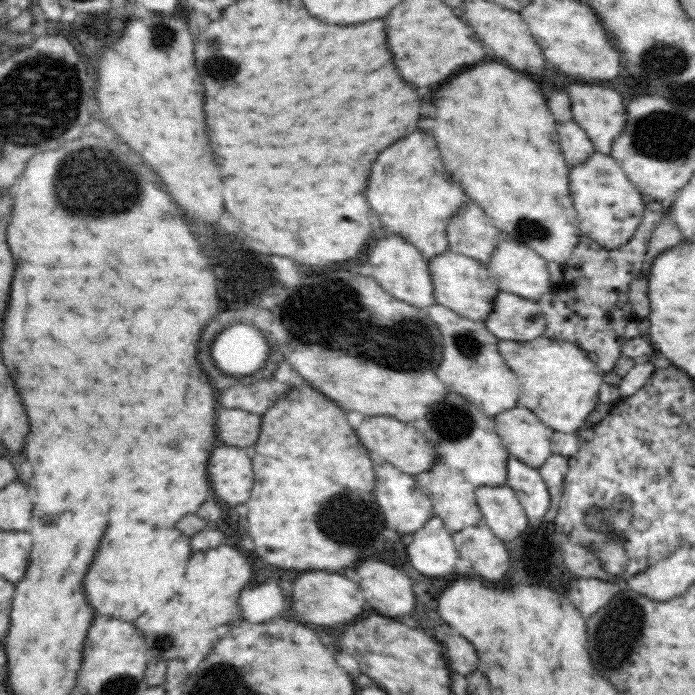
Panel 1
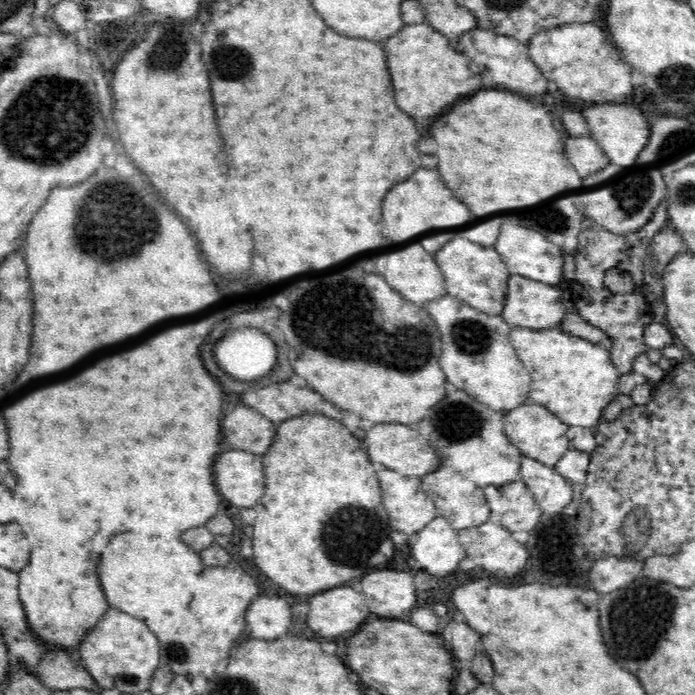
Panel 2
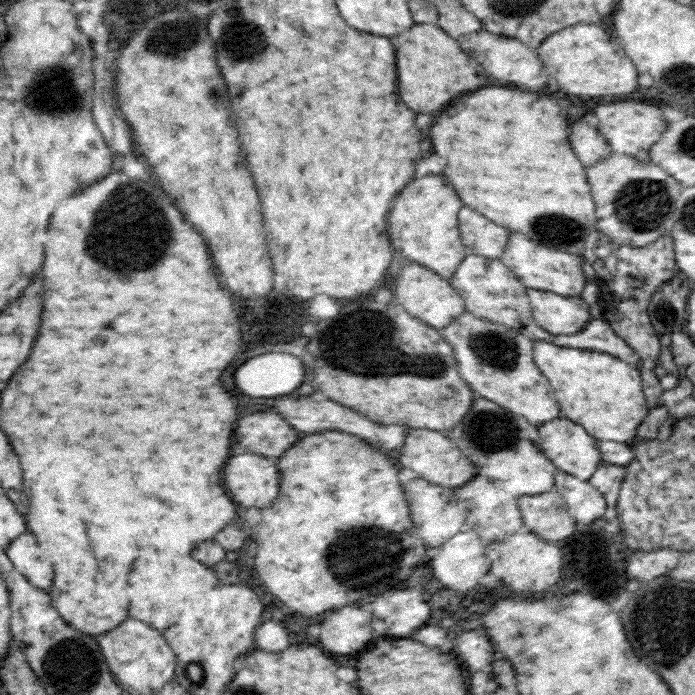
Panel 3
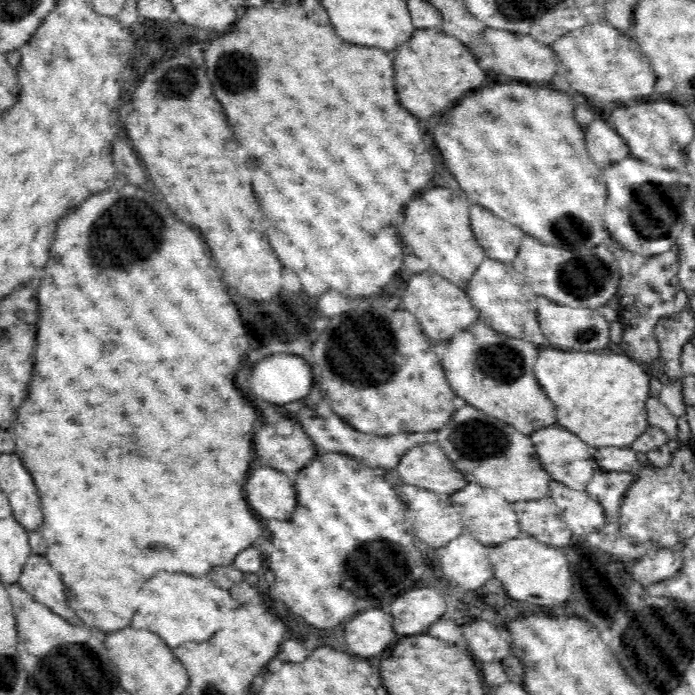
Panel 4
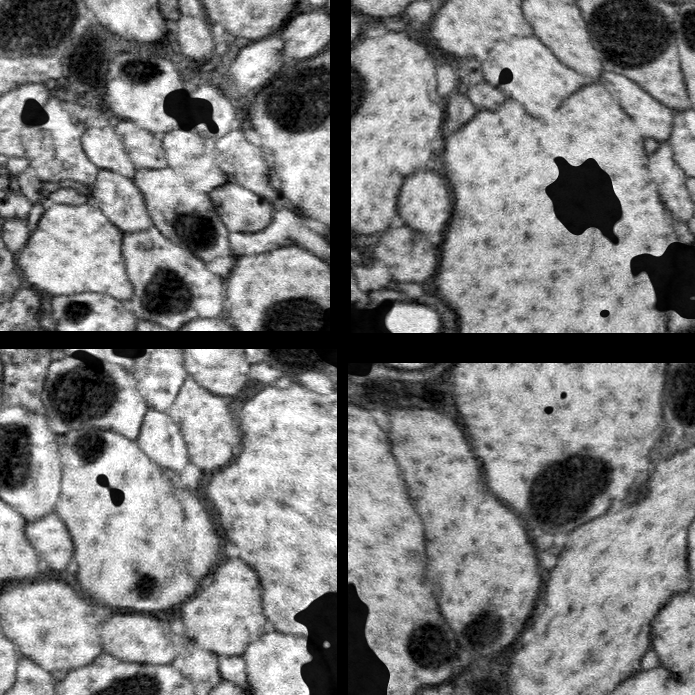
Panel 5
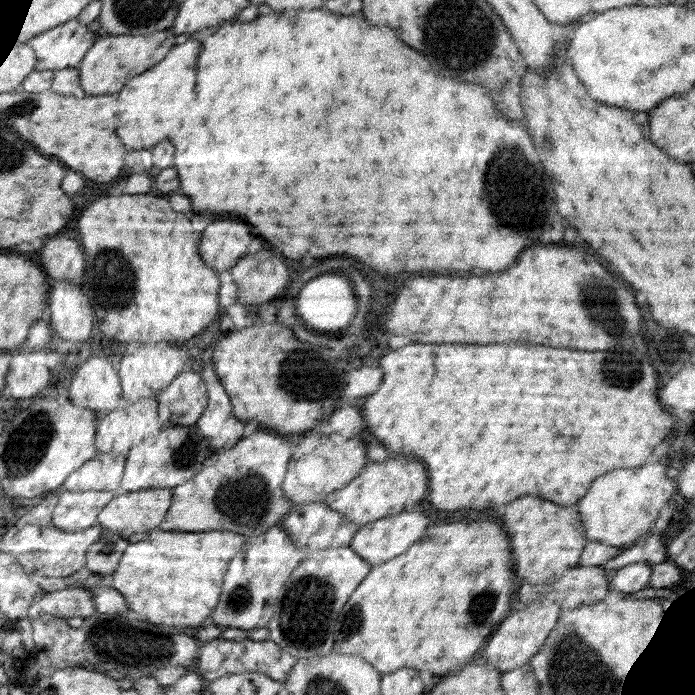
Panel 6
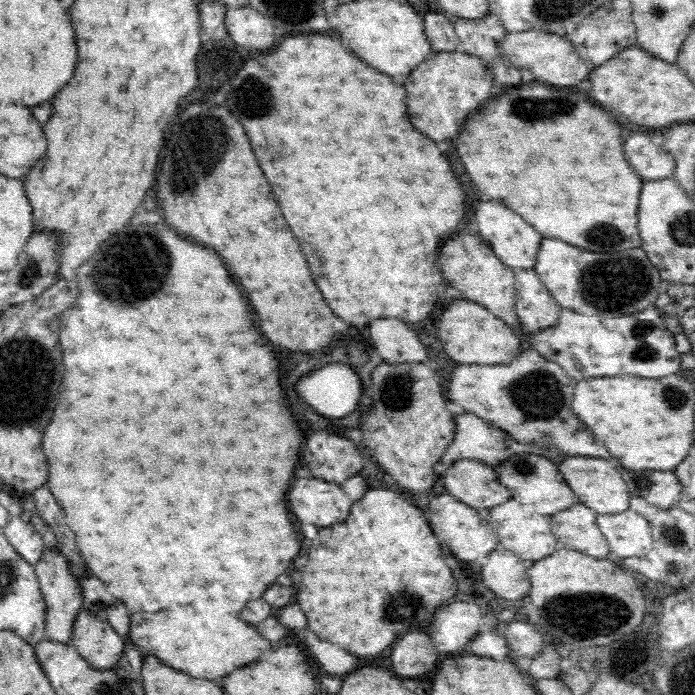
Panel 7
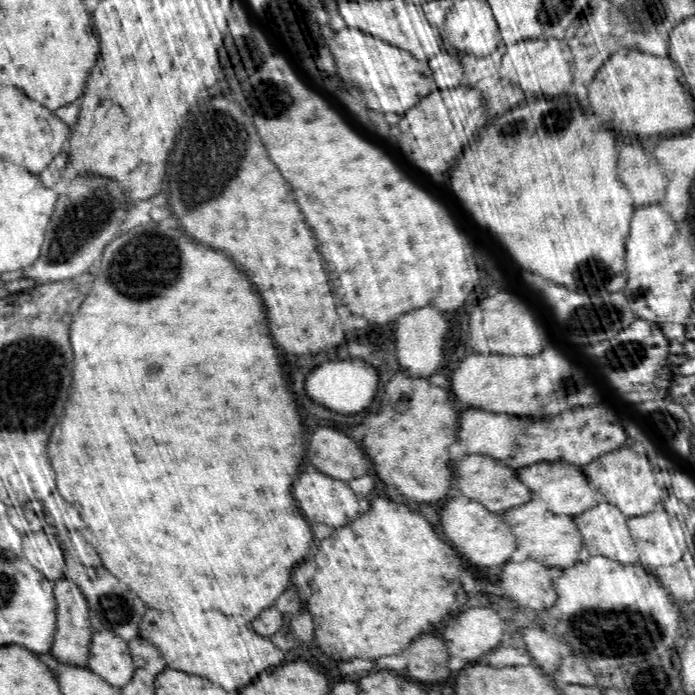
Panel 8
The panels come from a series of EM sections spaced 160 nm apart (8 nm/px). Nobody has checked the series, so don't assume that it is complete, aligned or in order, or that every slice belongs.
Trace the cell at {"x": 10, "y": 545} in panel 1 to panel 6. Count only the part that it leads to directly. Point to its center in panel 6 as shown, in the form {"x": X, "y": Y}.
{"x": 222, "y": 1}

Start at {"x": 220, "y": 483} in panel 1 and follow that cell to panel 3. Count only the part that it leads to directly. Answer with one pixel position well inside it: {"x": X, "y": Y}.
{"x": 250, "y": 477}

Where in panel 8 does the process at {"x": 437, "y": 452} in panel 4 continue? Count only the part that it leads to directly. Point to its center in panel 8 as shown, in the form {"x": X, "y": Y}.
{"x": 492, "y": 486}

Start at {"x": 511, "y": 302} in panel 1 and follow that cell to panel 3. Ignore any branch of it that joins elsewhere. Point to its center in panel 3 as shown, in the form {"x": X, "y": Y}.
{"x": 557, "y": 315}

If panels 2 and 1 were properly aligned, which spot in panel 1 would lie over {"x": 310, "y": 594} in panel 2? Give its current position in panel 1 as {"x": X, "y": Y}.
{"x": 314, "y": 588}

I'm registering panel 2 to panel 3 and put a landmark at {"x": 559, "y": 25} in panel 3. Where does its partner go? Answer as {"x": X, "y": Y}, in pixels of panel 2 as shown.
{"x": 565, "y": 31}

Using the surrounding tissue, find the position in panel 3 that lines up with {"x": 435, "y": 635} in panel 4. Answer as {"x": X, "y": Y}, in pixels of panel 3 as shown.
{"x": 432, "y": 644}

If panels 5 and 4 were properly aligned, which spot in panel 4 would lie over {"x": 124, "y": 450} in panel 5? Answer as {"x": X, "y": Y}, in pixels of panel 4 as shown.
{"x": 543, "y": 225}

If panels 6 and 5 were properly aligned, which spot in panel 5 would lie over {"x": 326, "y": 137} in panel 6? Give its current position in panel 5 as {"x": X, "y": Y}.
{"x": 543, "y": 246}

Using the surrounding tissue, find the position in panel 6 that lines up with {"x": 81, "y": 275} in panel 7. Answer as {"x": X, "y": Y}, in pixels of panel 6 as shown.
{"x": 517, "y": 136}

